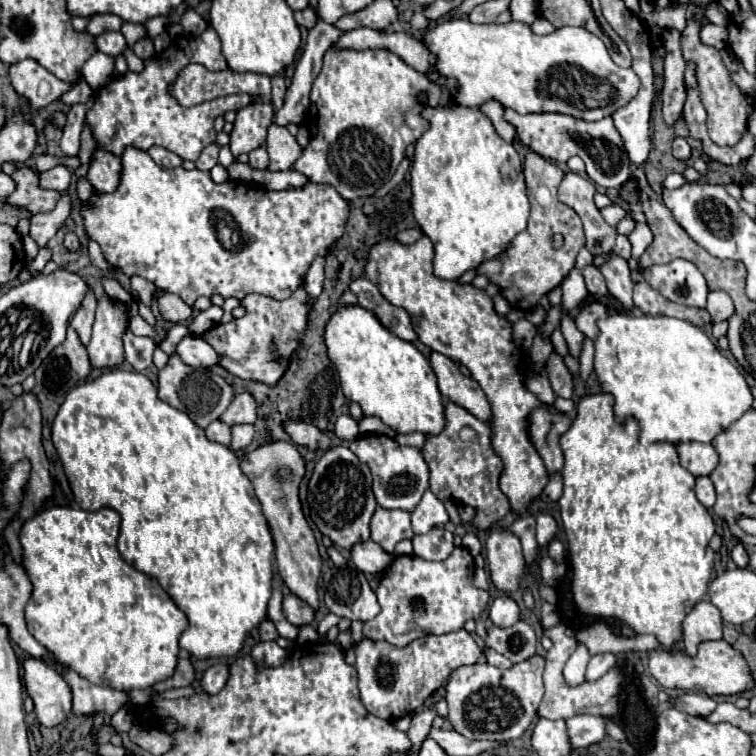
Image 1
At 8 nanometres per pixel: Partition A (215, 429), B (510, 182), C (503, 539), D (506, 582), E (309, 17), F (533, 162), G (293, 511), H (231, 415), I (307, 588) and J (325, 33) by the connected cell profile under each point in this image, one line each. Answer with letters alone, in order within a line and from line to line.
A
B
C D
E
F
G I
H
J

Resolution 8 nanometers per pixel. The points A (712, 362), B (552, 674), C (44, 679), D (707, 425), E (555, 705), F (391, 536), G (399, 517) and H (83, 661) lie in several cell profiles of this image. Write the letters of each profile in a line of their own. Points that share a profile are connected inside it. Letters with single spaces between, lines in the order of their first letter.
A D
B E
C
F G
H

